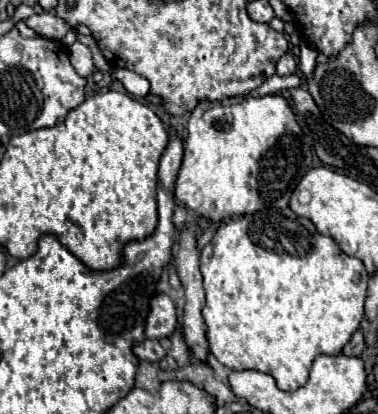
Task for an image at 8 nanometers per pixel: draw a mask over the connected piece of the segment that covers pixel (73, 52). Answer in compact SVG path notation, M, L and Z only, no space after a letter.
M80 41L70 45L70 63L72 63L72 67L76 69L76 73L80 77L88 77L94 71L92 51L84 43L80 43Z

